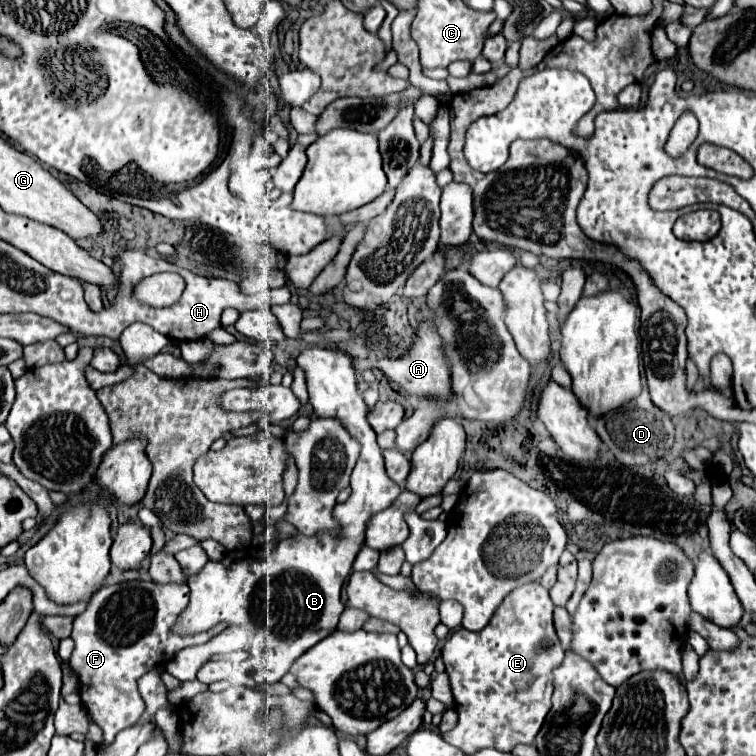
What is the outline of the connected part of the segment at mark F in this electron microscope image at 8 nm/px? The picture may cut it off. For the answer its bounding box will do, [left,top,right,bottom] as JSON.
[70,582,226,750]

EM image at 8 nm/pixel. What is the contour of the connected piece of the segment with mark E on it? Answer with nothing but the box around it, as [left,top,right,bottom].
[442,582,564,754]

